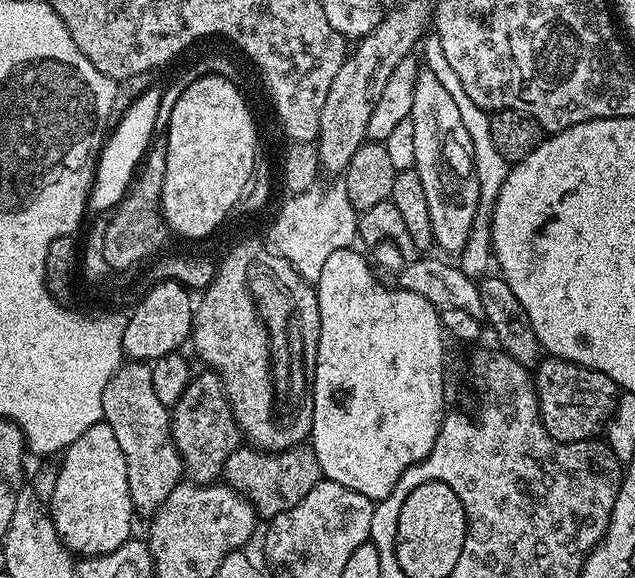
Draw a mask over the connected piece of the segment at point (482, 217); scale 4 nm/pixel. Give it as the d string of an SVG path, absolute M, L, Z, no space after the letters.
M430 33L425 36L420 47L420 55L424 60L425 70L436 73L436 78L444 84L444 89L452 96L452 101L456 101L456 105L460 108L460 117L464 121L464 129L468 129L468 137L472 141L476 181L480 181L480 201L474 218L474 230L481 233L485 227L487 230L494 222L494 202L500 193L500 189L504 189L504 181L510 172L511 164L506 163L504 157L500 157L500 153L496 150L496 144L492 142L490 115L483 111L480 105L476 105L476 101L472 101L472 97L468 97L468 92L464 90L460 77L456 77L452 65L448 65L448 57L444 57L444 49L440 45L440 37L437 33Z

